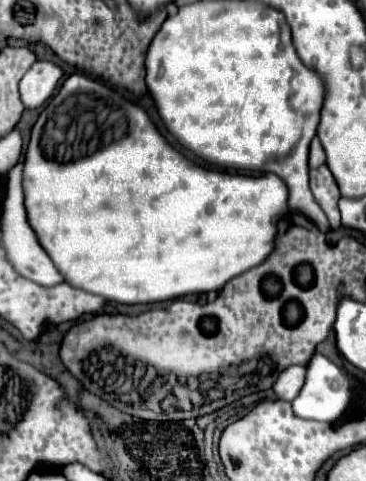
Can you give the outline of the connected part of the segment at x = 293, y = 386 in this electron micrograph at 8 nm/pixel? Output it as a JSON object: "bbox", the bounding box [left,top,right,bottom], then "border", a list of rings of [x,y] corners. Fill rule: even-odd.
{"bbox":[272,365,304,401],"border":[[[292,365],[278,375],[276,383],[272,385],[272,391],[276,393],[278,399],[292,401],[302,389],[302,385],[304,385],[304,366]]]}

